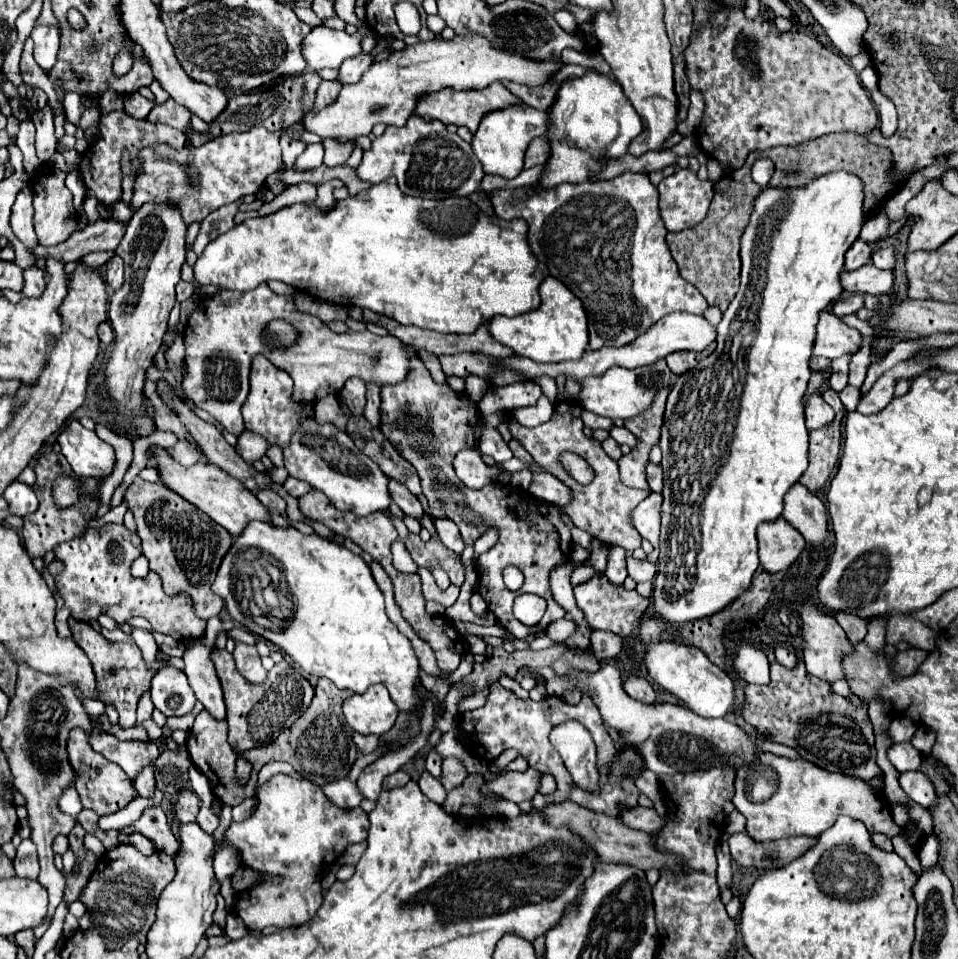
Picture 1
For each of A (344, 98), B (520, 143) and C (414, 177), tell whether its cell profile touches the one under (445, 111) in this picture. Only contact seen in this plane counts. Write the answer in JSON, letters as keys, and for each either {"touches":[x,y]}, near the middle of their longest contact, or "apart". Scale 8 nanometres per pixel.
{"A":{"touches":[454,89]},"B":{"touches":[491,111]},"C":{"touches":[430,118]}}

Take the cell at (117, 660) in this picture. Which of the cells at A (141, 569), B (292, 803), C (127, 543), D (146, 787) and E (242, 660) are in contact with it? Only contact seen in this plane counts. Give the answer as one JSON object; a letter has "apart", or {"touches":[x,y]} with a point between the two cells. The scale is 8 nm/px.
{"A":"apart","B":"apart","C":{"touches":[78,619]},"D":"apart","E":"apart"}

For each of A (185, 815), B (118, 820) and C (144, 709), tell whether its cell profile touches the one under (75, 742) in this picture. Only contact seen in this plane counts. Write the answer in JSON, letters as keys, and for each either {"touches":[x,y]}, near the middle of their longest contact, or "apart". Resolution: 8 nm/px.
{"A":"apart","B":{"touches":[120,808]},"C":"apart"}

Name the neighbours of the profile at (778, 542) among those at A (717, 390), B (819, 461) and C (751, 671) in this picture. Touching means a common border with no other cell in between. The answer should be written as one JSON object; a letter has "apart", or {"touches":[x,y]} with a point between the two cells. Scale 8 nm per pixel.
{"A":{"touches":[757,539]},"B":"apart","C":"apart"}

